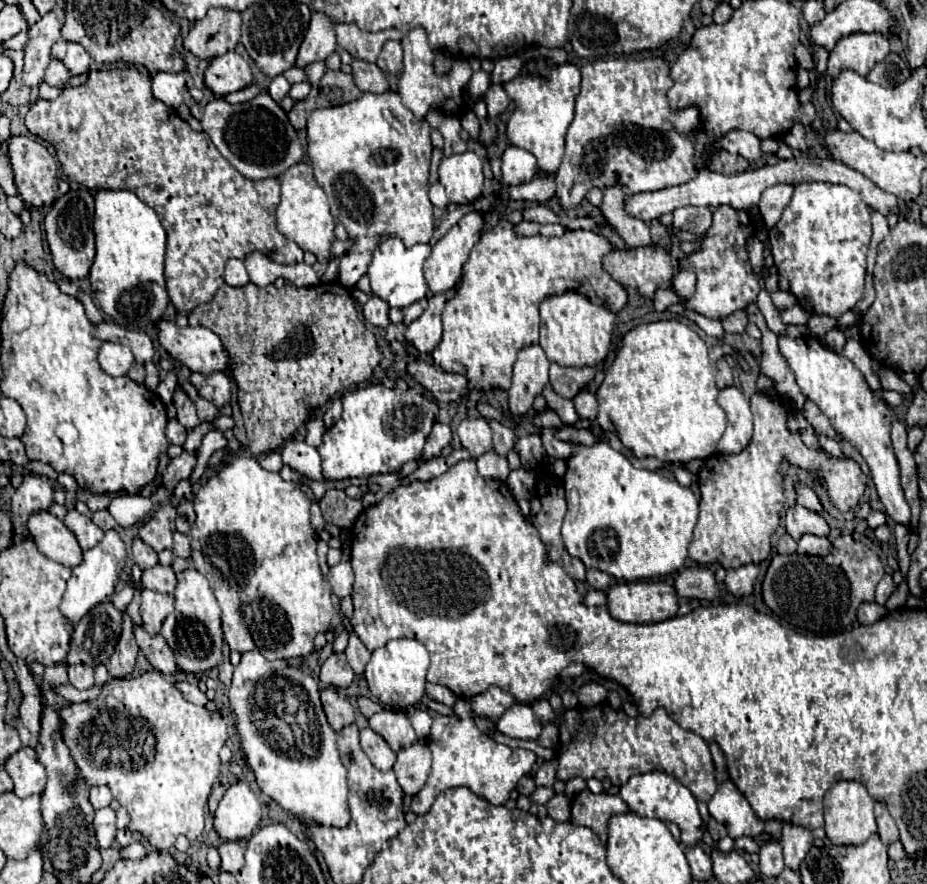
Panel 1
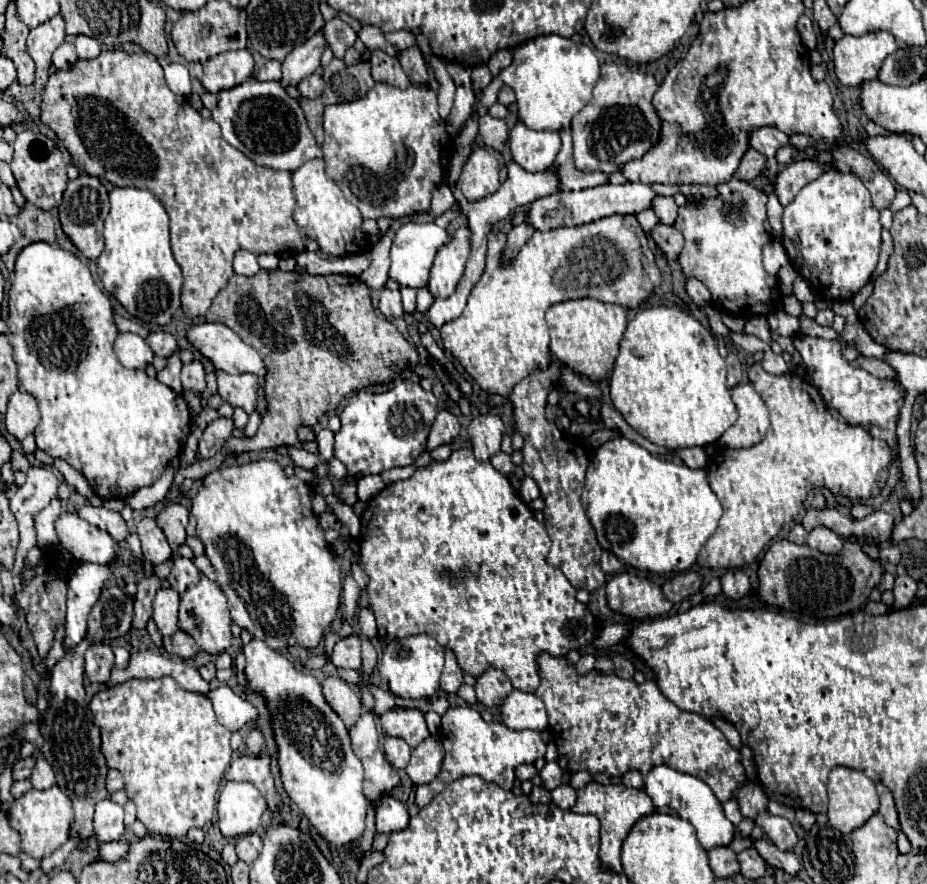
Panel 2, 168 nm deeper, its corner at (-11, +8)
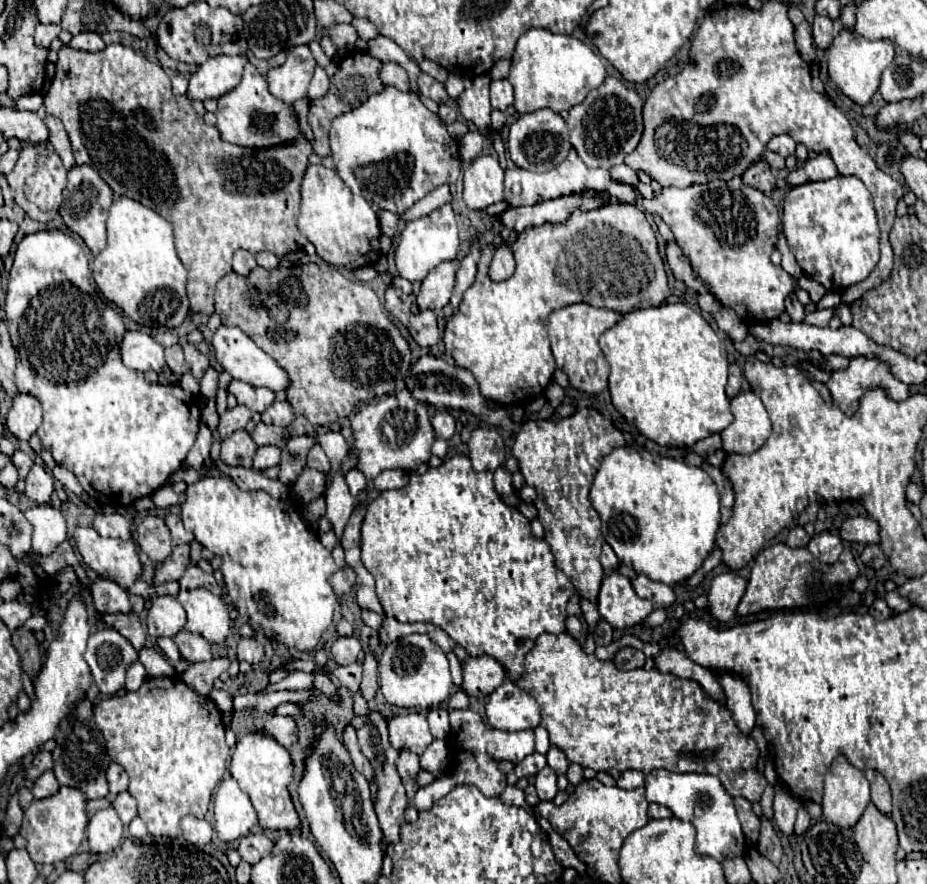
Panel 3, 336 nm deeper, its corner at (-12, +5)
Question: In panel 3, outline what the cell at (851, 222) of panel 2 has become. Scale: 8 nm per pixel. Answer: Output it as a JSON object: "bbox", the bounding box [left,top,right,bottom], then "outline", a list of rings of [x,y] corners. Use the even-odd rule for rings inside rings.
{"bbox":[782,175,880,293],"outline":[[[838,175],[828,181],[810,181],[792,187],[784,199],[782,233],[802,271],[812,279],[818,277],[818,283],[832,293],[864,281],[880,259],[880,229],[872,195],[868,195],[868,189],[856,177]]]}

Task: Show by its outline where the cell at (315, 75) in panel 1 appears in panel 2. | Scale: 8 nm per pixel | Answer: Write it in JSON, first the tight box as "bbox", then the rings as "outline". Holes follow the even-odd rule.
{"bbox":[325,18,357,58],"outline":[[[333,18],[325,24],[325,36],[327,36],[327,42],[331,44],[335,58],[343,58],[347,48],[351,48],[353,42],[357,40],[355,30],[351,30],[351,26],[345,24],[341,18]]]}

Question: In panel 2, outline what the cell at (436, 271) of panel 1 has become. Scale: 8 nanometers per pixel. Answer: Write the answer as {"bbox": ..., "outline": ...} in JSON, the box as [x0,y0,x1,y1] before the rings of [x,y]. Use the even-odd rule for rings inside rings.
{"bbox":[427,226,471,298],"outline":[[[461,226],[451,236],[451,240],[439,248],[435,256],[427,284],[435,298],[451,296],[451,292],[455,292],[465,272],[465,262],[469,254],[471,254],[471,230],[469,226]]]}

